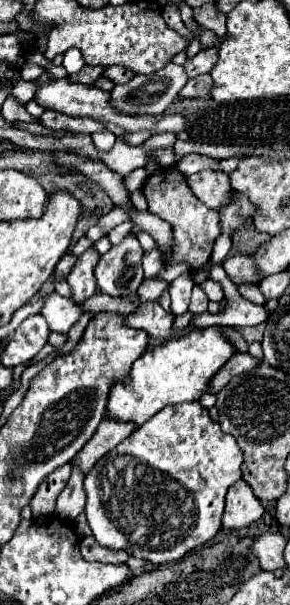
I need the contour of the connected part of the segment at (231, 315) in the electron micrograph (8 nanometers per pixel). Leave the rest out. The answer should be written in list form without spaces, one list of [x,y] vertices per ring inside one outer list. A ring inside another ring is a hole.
[[[212,264],[209,279],[214,279],[214,281],[222,285],[224,297],[228,299],[228,307],[226,307],[224,313],[220,311],[216,315],[210,315],[210,313],[194,315],[194,319],[190,321],[190,327],[196,327],[196,329],[204,329],[204,327],[210,327],[210,325],[242,327],[242,325],[258,325],[262,321],[266,321],[268,311],[264,311],[260,305],[254,305],[254,303],[246,301],[239,294],[236,286],[221,265]]]

